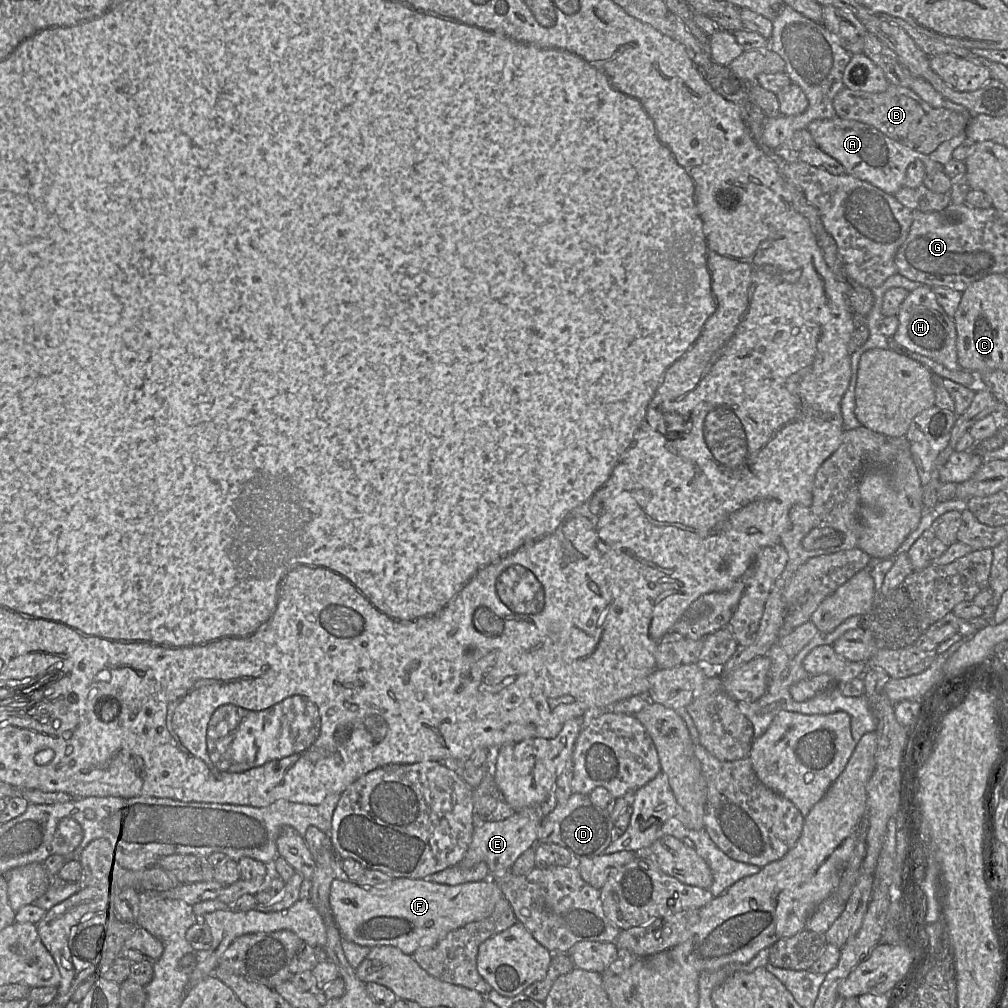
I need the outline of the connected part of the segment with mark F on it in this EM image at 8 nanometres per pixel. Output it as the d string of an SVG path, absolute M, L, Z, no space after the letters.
M339 875L331 883L329 903L342 940L369 948L393 946L412 955L419 948L436 945L453 930L489 917L502 897L502 890L491 878L458 885L439 884L425 879L398 878L385 885L359 886L344 875Z

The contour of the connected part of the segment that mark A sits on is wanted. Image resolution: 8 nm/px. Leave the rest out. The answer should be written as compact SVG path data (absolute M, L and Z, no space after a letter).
M836 116L831 119L817 119L810 122L807 130L813 136L817 146L840 162L846 173L871 183L882 191L893 195L905 186L908 166L920 160L926 173L944 171L944 165L932 161L929 155L917 152L884 135L878 129L855 120Z

